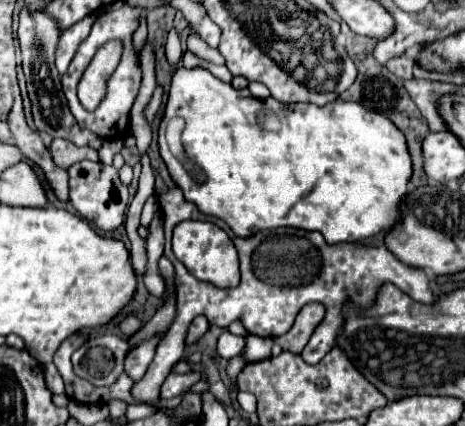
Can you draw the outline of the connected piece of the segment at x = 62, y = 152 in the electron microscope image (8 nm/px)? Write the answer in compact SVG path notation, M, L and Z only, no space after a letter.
M52 139L50 153L52 153L54 163L60 169L68 169L68 167L72 167L72 163L78 163L78 161L84 161L84 159L98 161L98 151L96 149L76 147L72 141L66 141L66 139Z

